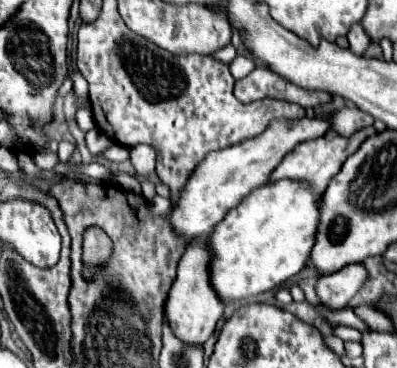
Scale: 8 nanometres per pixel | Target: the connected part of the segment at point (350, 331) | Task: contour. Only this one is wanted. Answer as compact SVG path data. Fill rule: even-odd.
M337 326L334 329L334 335L346 341L360 341L361 333L350 326Z

